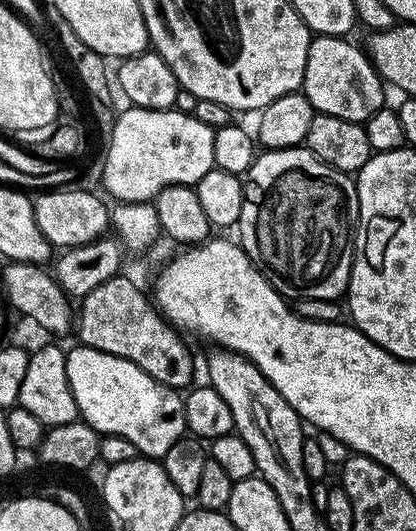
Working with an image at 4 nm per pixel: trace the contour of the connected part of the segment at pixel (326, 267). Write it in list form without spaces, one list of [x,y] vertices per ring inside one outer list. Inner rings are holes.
[[[305,146],[280,147],[277,149],[266,149],[255,158],[254,163],[247,169],[244,176],[245,182],[242,185],[244,193],[244,205],[240,209],[240,217],[236,224],[237,238],[240,240],[240,246],[250,258],[251,263],[261,271],[266,280],[272,284],[275,289],[285,295],[287,300],[297,301],[307,299],[308,297],[320,297],[321,299],[341,300],[347,294],[350,286],[350,270],[354,264],[354,230],[358,225],[358,188],[355,180],[347,172],[337,171],[324,161],[320,161],[312,152],[306,150]]]

